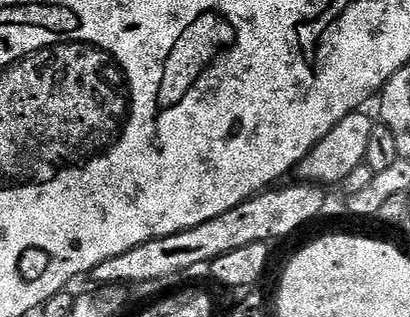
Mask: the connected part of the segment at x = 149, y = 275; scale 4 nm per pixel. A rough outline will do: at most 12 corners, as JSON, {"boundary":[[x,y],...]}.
{"boundary":[[321,184],[265,189],[90,273],[96,285],[156,283],[318,218]]}

